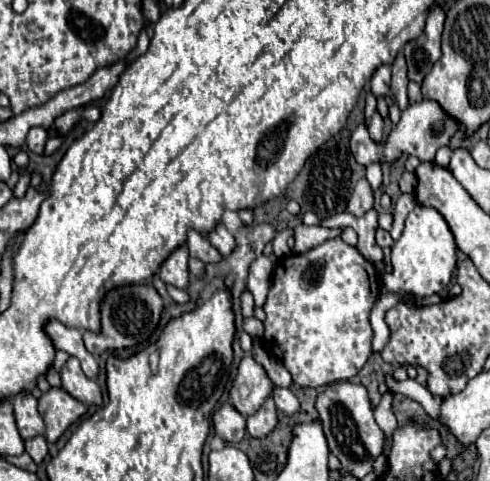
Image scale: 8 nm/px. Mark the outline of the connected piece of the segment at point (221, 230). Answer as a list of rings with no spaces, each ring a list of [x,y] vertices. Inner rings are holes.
[[[220,223],[210,235],[210,243],[220,251],[220,255],[226,259],[232,251],[234,251],[234,247],[236,247],[236,241],[234,241],[234,235]]]

